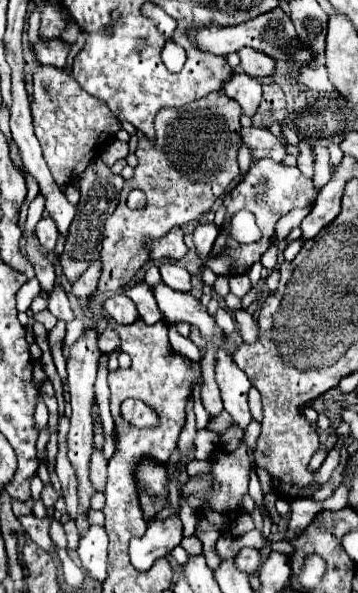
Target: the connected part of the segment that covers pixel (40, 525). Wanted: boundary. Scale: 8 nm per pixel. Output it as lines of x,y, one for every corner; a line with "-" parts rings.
51,517
47,519
21,519
21,525
25,527
27,535
45,551
55,551
55,543
49,537
49,525
51,525

